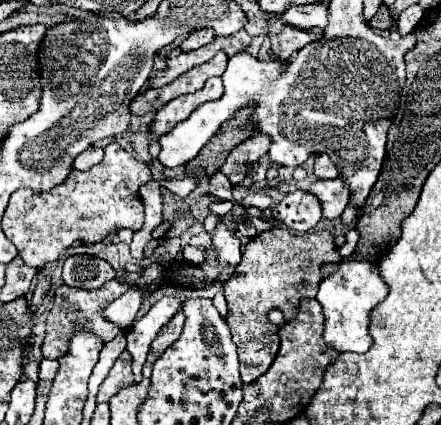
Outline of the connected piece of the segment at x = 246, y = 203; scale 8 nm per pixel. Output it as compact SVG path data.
M249 193L240 203L245 208L257 207L261 210L268 208L273 203L272 198L261 193Z

